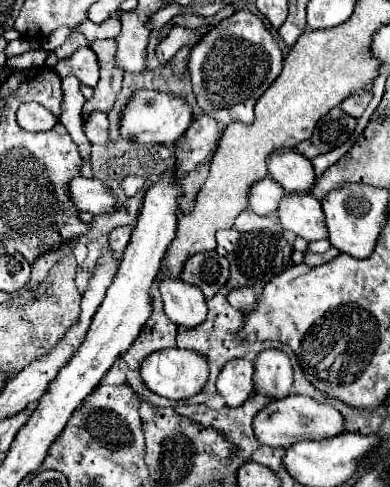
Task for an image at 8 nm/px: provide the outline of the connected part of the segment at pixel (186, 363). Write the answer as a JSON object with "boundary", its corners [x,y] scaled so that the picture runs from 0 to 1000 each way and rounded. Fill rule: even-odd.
{"boundary":[[[438,713],[438,717],[418,717],[403,725],[387,725],[367,749],[362,749],[362,774],[372,782],[372,791],[428,819],[485,819],[495,811],[505,811],[521,791],[536,778],[536,754],[526,733],[515,733],[510,725],[495,725],[485,717],[459,717],[459,713]]]}

